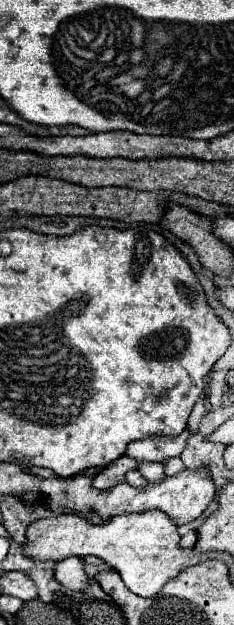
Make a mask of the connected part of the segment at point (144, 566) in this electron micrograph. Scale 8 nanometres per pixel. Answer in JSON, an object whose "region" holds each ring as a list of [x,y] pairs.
{"region":[[[150,510],[148,514],[128,514],[120,518],[112,518],[106,524],[94,526],[78,516],[60,514],[50,518],[40,518],[30,522],[26,528],[26,542],[22,554],[30,560],[64,560],[70,554],[76,556],[96,556],[102,558],[112,570],[116,570],[124,584],[142,598],[152,598],[158,594],[170,580],[174,580],[188,566],[200,564],[208,558],[208,554],[196,554],[190,550],[178,548],[180,534],[178,526],[172,526],[160,510]]]}

